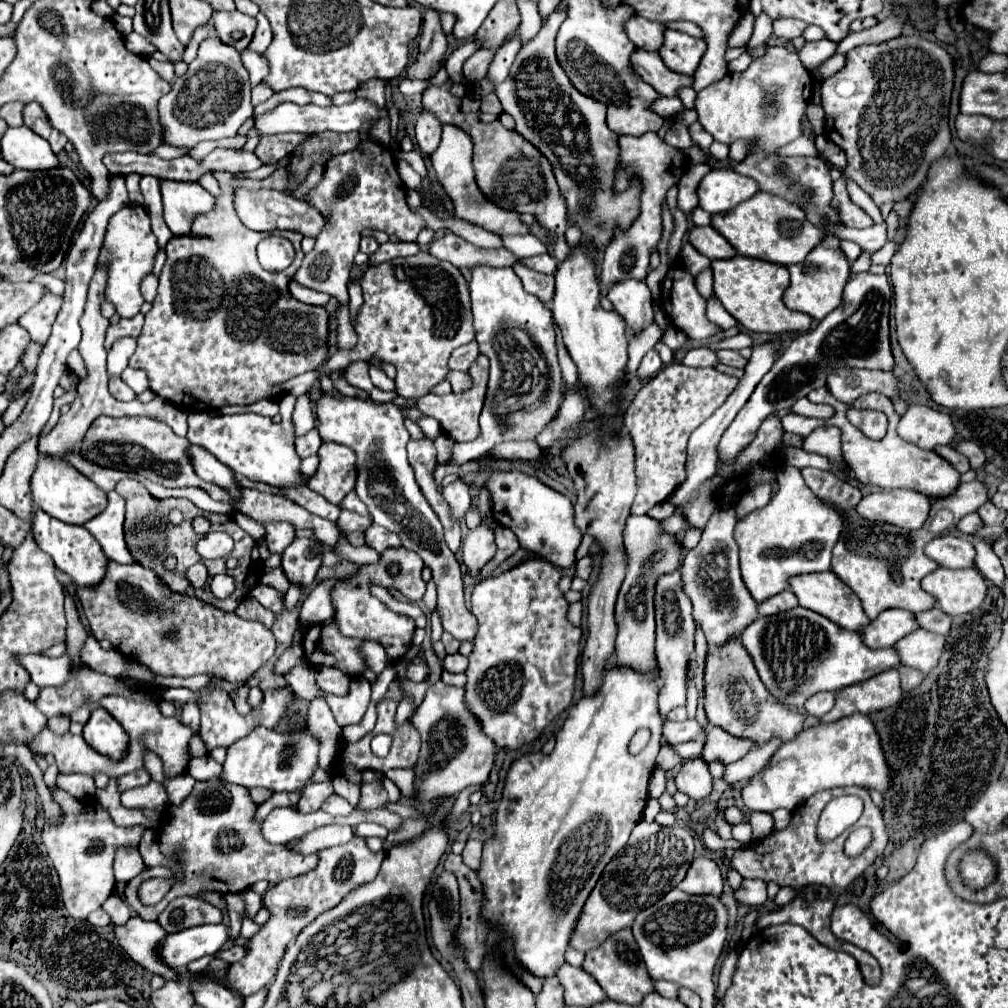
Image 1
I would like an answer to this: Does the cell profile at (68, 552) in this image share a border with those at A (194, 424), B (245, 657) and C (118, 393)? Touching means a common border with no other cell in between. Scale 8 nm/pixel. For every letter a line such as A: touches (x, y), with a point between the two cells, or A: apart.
A: apart
B: touches (99, 583)
C: apart

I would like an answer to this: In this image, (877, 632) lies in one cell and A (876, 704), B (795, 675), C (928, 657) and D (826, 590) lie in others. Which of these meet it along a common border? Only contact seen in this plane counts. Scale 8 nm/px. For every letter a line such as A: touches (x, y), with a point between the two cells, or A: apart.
A: apart
B: touches (871, 647)
C: touches (906, 635)
D: touches (865, 627)

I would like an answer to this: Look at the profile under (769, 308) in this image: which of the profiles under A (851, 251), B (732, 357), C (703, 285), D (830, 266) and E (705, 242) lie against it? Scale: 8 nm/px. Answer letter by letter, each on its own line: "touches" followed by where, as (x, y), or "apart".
A: apart
B: apart
C: touches (713, 279)
D: touches (786, 305)
E: touches (724, 258)

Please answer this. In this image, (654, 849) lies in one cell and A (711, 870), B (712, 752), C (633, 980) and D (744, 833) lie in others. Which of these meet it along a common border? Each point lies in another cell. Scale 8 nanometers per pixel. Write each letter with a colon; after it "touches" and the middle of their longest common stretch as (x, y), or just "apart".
A: touches (686, 870)
B: apart
C: touches (607, 937)
D: apart

